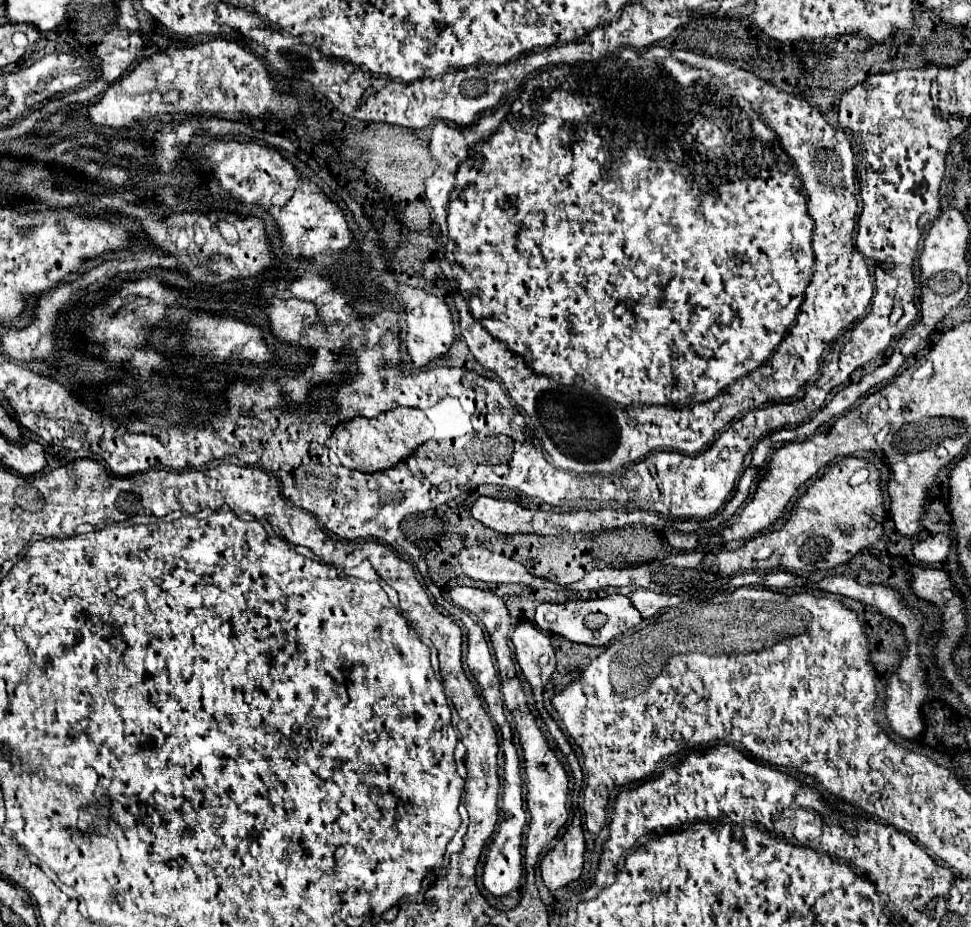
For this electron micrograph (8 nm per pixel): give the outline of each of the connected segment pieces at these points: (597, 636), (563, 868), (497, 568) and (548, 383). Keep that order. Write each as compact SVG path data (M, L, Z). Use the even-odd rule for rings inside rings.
M609 595L603 599L587 601L565 601L565 603L541 603L535 611L535 625L543 631L563 635L573 643L585 645L607 645L617 635L637 627L643 621L641 613L625 595Z
M575 813L565 835L539 863L543 883L547 885L549 891L563 889L581 877L583 863L585 863L585 837L581 829L581 815Z
M465 547L459 553L463 573L483 583L521 583L529 587L545 587L545 579L531 575L521 563L497 555L485 547Z
M653 45L641 51L621 49L619 53L607 55L605 59L599 59L599 61L559 63L557 67L541 67L541 71L533 71L533 75L523 79L517 89L509 91L503 101L505 103L501 105L509 105L509 109L505 113L505 119L501 121L501 127L497 127L495 133L491 127L491 117L483 117L477 125L465 127L465 129L449 127L447 123L441 123L441 121L433 127L429 149L431 149L431 157L437 161L437 169L425 181L425 195L435 211L435 219L445 219L449 213L449 219L447 219L449 243L447 243L445 255L453 263L453 275L461 295L469 299L469 305L467 305L463 297L455 295L461 335L467 341L469 351L475 355L475 359L485 369L491 369L497 373L497 377L501 379L509 397L515 401L521 413L529 415L531 419L529 425L533 427L535 437L541 441L545 459L557 469L571 471L571 473L611 473L621 465L635 463L657 449L675 449L687 455L699 453L715 439L715 435L719 435L731 421L735 421L741 411L749 411L769 403L781 403L785 399L795 397L799 387L809 383L815 377L819 369L819 357L825 345L843 327L849 327L851 323L866 315L874 297L874 284L869 273L869 265L865 263L865 257L861 255L861 251L857 251L855 237L853 237L855 223L857 223L855 221L857 189L855 189L855 177L853 177L855 157L851 153L851 145L845 133L841 129L833 129L821 117L821 113L813 109L805 99L779 91L773 87L773 84L765 83L759 77L755 77L751 71L741 71L731 63L717 61L707 55L697 55L693 51ZM565 385L573 385L585 391L597 391L607 399L619 405L625 405L627 409L617 405L609 409L609 403L603 403L603 399L597 403L589 395L579 395L577 391Z

